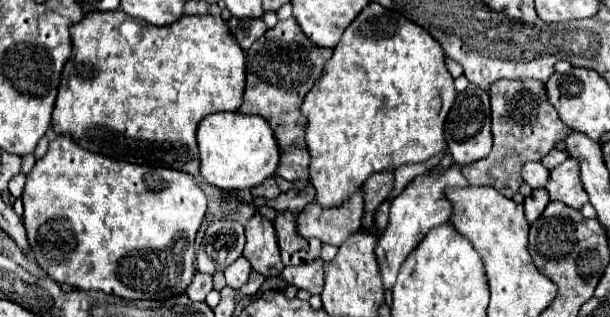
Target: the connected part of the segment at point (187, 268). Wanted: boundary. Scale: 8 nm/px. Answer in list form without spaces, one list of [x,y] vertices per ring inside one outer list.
[[[60,135],[54,141],[50,141],[46,155],[36,161],[32,173],[26,177],[26,187],[24,187],[24,193],[22,193],[22,201],[24,201],[24,227],[26,227],[26,233],[28,233],[30,251],[34,253],[38,265],[56,283],[66,283],[66,285],[70,285],[74,289],[82,289],[82,291],[114,293],[114,295],[124,297],[124,299],[156,299],[156,301],[178,297],[178,295],[186,293],[188,285],[192,283],[192,277],[196,273],[194,237],[196,237],[196,231],[198,231],[198,227],[202,223],[202,217],[206,213],[206,195],[202,193],[198,181],[190,173],[174,171],[174,169],[166,169],[166,167],[130,165],[126,161],[106,159],[102,155],[90,153],[90,151],[74,145],[74,141],[70,141],[70,137]]]

